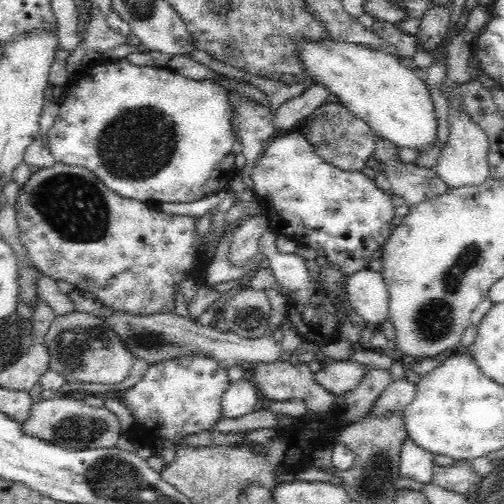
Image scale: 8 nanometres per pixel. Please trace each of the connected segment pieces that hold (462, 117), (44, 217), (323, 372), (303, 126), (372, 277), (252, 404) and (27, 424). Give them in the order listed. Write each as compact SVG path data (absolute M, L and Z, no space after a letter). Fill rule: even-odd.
M452 94L447 98L450 104L448 110L448 140L442 146L442 152L434 167L439 177L443 179L449 188L472 186L484 182L489 177L488 166L488 137L484 129L476 124L476 121L463 109L463 95Z
M56 162L54 166L38 169L20 188L15 211L19 239L36 269L54 281L63 280L84 293L91 293L114 313L139 317L175 313L176 284L192 278L198 286L206 286L205 272L210 262L206 244L216 238L214 230L204 242L196 232L196 217L152 212L147 203L116 194L84 167Z
M352 360L331 361L323 362L322 368L313 374L324 389L331 391L332 394L340 394L355 389L370 368L370 365Z
M326 102L319 106L314 112L311 112L305 119L300 120L292 129L302 137L307 138L311 142L316 154L325 160L328 164L345 170L348 172L361 171L366 166L366 161L370 158L376 142L376 135L372 132L369 126L360 117L356 117L352 112L342 105L340 102Z
M365 269L348 278L348 299L367 324L381 326L389 318L389 294L383 275Z
M250 380L230 382L221 396L222 418L236 419L256 410L258 388Z
M66 396L34 402L30 417L23 424L24 434L72 450L114 448L118 442L118 418L110 410L93 408L81 399Z

